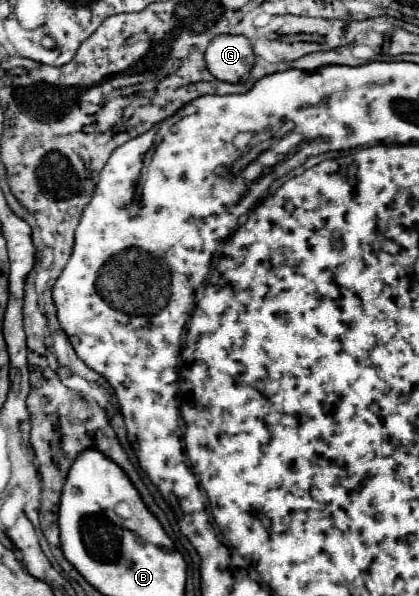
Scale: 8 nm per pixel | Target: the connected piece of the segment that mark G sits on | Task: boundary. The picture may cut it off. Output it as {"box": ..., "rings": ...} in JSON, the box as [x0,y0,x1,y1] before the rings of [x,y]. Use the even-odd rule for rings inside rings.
{"box":[205,35,255,83],"rings":[[[217,35],[205,51],[207,69],[219,81],[237,83],[249,75],[255,55],[247,37],[243,35]]]}

